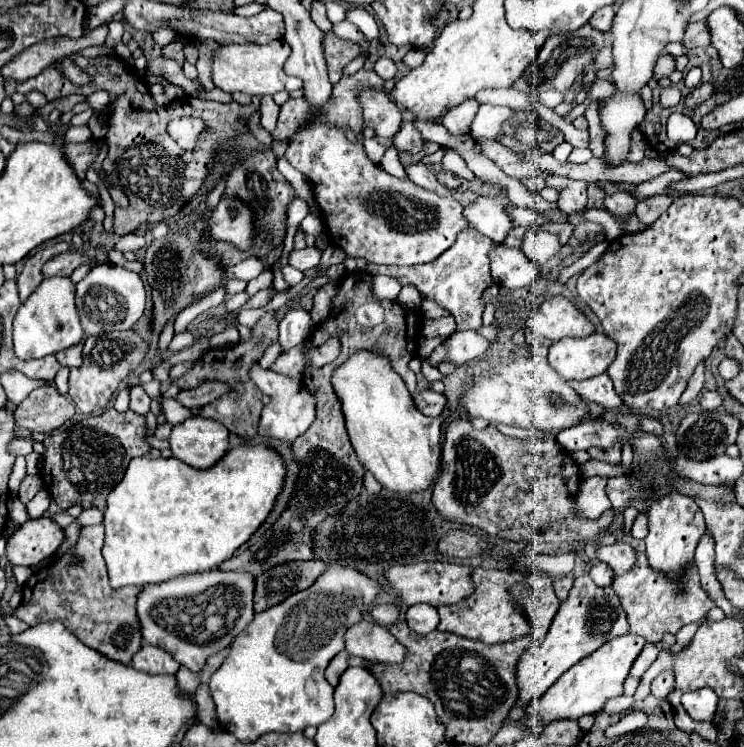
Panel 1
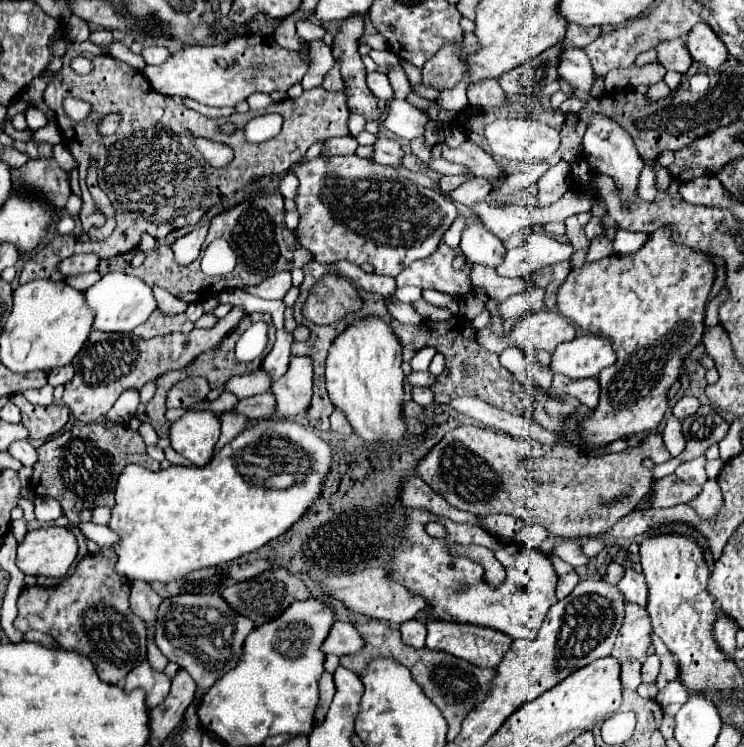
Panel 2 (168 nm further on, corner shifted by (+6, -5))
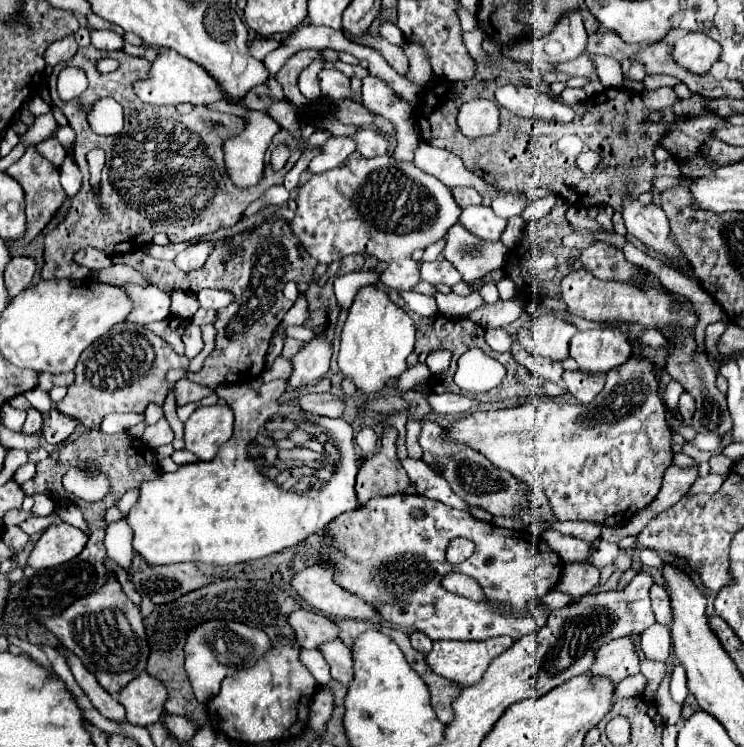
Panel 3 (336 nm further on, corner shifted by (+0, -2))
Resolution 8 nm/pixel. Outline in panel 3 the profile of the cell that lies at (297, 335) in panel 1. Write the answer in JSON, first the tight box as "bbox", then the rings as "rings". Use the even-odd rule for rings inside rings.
{"bbox":[128,380,360,566],"rings":[[[284,380],[262,384],[258,390],[246,384],[222,384],[214,390],[234,410],[234,436],[220,448],[214,460],[184,464],[176,472],[162,474],[140,486],[140,500],[130,510],[128,524],[132,522],[134,530],[132,546],[146,562],[204,562],[228,566],[266,558],[300,544],[336,516],[360,508],[354,490],[358,474],[354,430],[346,420],[326,416],[320,420],[320,424],[336,436],[336,446],[322,448],[320,458],[308,458],[308,466],[300,468],[298,460],[278,464],[278,460],[268,462],[262,458],[262,462],[258,462],[250,452],[256,432],[268,422],[268,416],[302,410],[300,406],[278,402],[284,390]]]}

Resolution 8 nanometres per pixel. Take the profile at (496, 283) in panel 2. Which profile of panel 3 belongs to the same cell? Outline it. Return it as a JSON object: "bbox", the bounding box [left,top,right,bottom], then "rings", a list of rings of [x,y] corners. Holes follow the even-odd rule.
{"bbox":[442,222,509,282],"rings":[[[456,222],[446,232],[446,244],[442,256],[454,264],[454,268],[462,274],[464,282],[484,278],[491,271],[501,269],[506,261],[509,249],[500,242],[486,242],[472,232],[460,228]]]}

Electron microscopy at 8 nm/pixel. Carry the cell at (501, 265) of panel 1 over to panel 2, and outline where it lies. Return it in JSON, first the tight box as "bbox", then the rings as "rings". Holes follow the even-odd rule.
{"bbox":[456,203,506,269],"rings":[[[458,203],[456,207],[458,207],[460,215],[468,217],[468,227],[462,233],[462,241],[460,241],[460,247],[462,247],[464,255],[472,263],[498,269],[502,265],[504,253],[506,253],[506,249],[502,247],[502,241],[496,235],[492,235],[488,229],[484,229],[478,223],[478,219],[466,209],[466,205]]]}

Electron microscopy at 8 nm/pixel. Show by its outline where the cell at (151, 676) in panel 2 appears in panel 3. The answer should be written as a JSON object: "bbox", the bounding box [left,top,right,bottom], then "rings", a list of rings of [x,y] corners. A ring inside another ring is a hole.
{"bbox":[118,672,168,726],"rings":[[[142,672],[132,684],[124,686],[118,694],[118,702],[126,710],[126,720],[136,726],[150,726],[160,720],[164,712],[168,692],[160,680],[154,680],[146,672]]]}

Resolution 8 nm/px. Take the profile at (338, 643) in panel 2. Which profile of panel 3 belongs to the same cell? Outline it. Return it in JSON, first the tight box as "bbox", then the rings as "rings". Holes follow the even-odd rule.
{"bbox":[288,608,338,648],"rings":[[[302,608],[288,616],[288,624],[302,648],[318,648],[318,644],[330,642],[338,636],[338,626],[330,618]]]}

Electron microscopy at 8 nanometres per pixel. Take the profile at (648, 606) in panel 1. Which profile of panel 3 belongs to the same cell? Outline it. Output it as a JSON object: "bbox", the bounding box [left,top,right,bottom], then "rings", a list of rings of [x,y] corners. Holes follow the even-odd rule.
{"bbox":[588,636,640,684],"rings":[[[622,636],[600,646],[600,652],[596,652],[596,660],[588,672],[592,676],[608,678],[612,684],[618,684],[624,678],[638,674],[640,658],[632,640],[628,636]]]}

